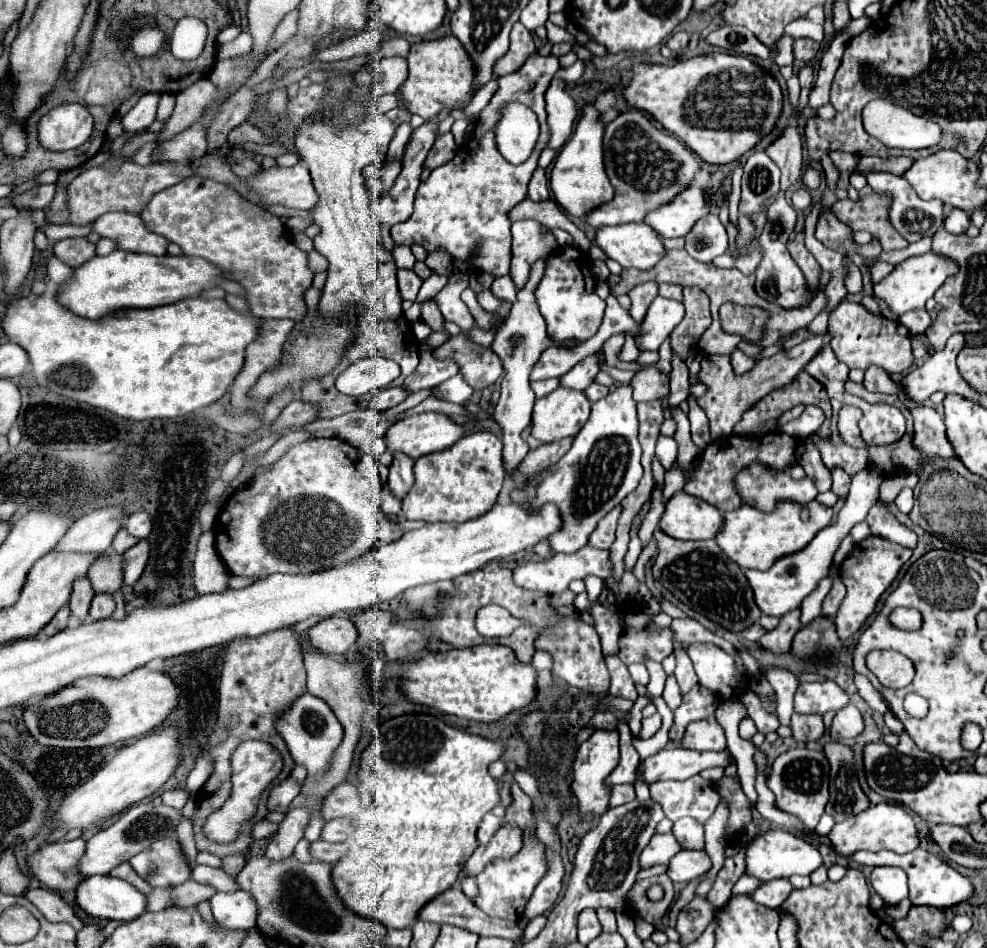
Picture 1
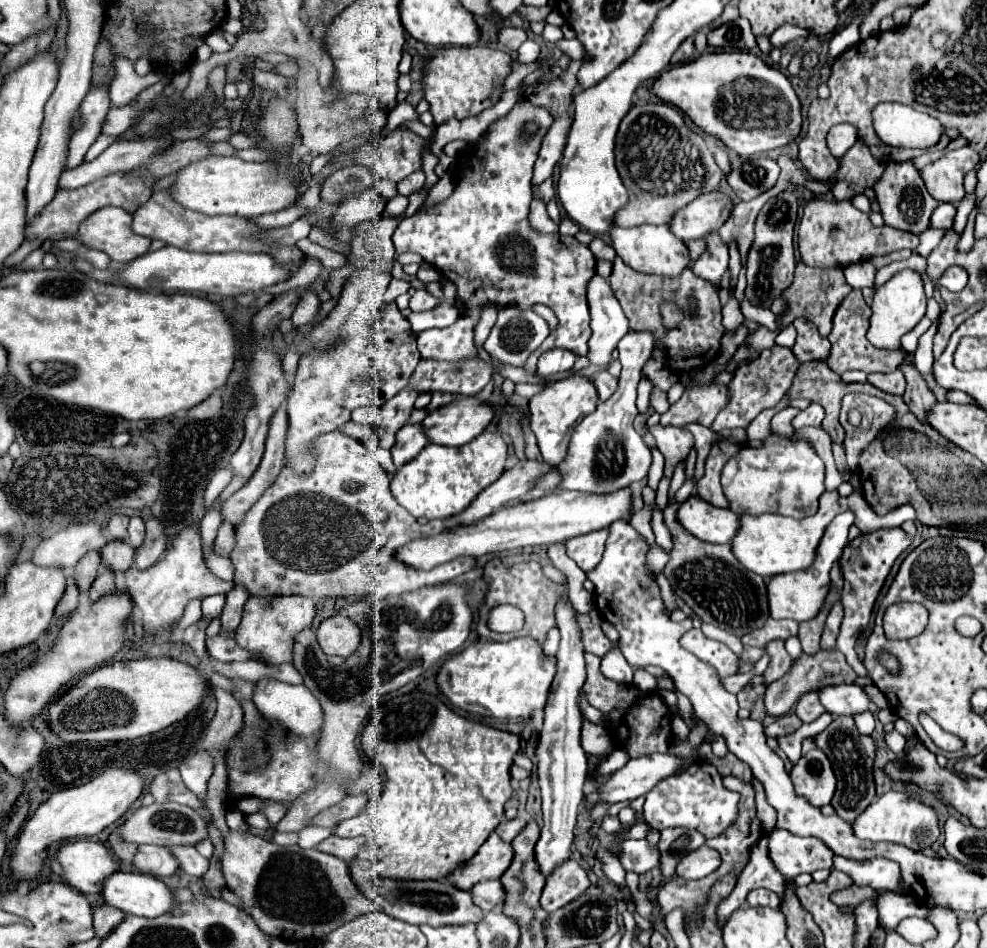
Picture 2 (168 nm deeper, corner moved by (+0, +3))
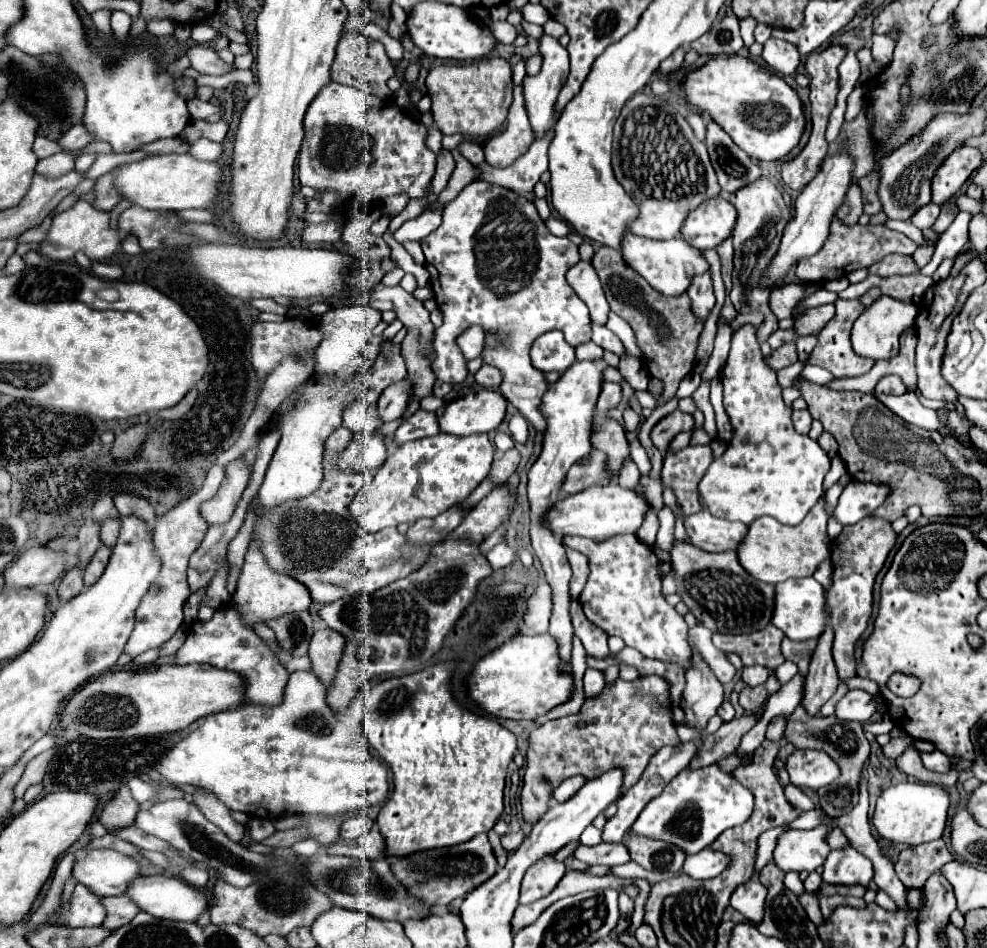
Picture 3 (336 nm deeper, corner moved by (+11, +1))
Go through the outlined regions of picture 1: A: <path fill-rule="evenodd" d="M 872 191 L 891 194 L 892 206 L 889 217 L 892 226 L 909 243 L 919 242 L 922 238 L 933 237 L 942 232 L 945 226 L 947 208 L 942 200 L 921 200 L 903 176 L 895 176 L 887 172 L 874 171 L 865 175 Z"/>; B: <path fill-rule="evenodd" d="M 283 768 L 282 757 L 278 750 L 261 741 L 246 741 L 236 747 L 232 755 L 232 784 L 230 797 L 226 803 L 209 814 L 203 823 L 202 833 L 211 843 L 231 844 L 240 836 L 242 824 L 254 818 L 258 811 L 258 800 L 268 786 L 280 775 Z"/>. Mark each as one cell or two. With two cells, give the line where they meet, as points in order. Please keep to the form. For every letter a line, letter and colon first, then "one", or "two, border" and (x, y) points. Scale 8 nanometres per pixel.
A: one
B: one

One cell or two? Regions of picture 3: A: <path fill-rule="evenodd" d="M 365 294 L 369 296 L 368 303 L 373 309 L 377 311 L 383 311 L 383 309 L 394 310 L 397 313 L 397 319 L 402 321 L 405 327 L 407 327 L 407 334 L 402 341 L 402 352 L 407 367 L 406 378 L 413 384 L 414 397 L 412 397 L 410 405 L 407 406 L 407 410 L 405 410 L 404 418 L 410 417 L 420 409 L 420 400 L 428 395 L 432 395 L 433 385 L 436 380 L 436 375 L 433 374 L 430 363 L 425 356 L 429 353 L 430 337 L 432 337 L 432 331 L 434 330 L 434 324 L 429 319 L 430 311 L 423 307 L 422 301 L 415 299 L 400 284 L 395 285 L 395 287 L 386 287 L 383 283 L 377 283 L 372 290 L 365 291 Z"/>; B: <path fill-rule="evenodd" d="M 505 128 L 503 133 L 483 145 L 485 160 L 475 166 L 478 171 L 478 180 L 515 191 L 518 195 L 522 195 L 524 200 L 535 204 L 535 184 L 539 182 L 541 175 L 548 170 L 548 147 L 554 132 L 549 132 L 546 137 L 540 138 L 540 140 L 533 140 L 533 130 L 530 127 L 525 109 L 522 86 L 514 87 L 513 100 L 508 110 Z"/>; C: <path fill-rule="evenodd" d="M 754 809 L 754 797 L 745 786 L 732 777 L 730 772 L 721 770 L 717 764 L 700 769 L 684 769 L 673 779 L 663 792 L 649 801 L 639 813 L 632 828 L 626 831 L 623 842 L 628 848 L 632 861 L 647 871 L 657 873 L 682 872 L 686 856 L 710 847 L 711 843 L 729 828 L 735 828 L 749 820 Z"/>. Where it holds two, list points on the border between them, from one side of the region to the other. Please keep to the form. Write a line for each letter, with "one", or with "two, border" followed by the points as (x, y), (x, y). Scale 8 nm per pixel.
A: one
B: two, border (534, 141), (523, 154), (506, 166), (492, 166), (484, 160)
C: two, border (632, 828), (631, 831), (634, 834), (665, 840), (679, 847), (686, 855)

